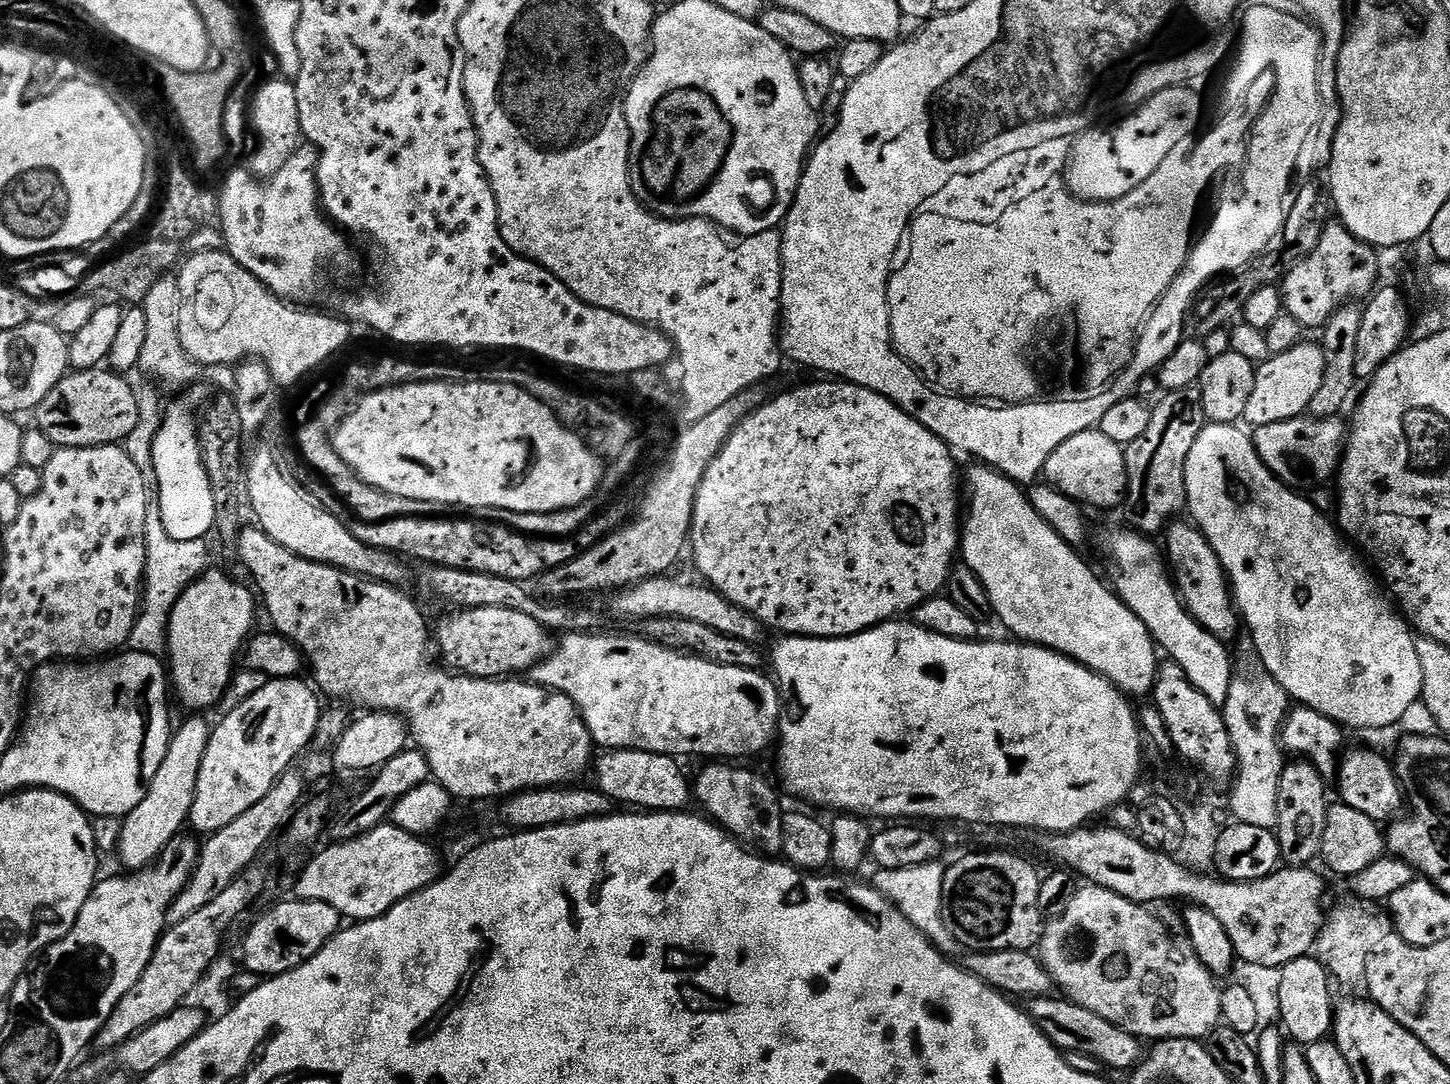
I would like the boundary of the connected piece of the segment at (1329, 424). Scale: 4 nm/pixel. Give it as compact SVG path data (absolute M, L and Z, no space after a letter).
M1305 414L1282 422L1267 423L1253 431L1255 449L1273 473L1287 484L1302 480L1322 484L1337 473L1343 446L1346 442L1346 424L1341 417L1313 417Z

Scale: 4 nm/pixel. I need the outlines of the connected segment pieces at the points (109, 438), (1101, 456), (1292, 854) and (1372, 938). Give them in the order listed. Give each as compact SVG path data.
M97 368L93 370L76 370L67 373L63 379L58 382L58 385L54 386L54 390L50 392L42 400L39 406L34 410L35 425L40 429L40 432L46 434L47 438L55 447L67 447L67 448L96 448L98 445L108 445L121 443L131 434L132 430L136 426L138 421L138 402L137 402L137 391L125 381L127 380L123 375L116 373L106 368Z
M1099 428L1080 431L1054 450L1042 474L1047 483L1077 502L1085 502L1085 499L1100 508L1121 507L1127 499L1128 490L1124 453L1123 447Z
M1296 758L1285 763L1278 786L1277 824L1274 829L1285 865L1308 866L1313 863L1312 859L1320 856L1330 807L1330 800L1324 797L1324 784L1326 777L1310 761Z
M1355 903L1329 911L1314 947L1317 959L1327 968L1329 975L1352 990L1365 987L1365 964L1368 954L1394 932L1391 915L1387 911L1380 911L1376 909L1379 907L1370 904Z

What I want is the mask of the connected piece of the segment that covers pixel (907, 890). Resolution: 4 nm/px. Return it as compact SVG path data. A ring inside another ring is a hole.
M935 862L924 865L910 866L909 869L886 869L877 871L876 880L874 879L874 887L880 891L887 900L899 908L908 921L910 921L916 929L924 933L941 952L945 954L956 954L952 952L961 951L962 945L958 943L954 934L950 930L950 926L946 926L946 918L944 917L944 874L946 868L943 863Z

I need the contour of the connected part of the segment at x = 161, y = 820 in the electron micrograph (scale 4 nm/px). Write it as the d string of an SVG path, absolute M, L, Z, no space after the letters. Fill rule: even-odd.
M192 714L188 721L180 729L171 733L168 741L168 749L162 758L162 766L158 766L158 774L146 786L142 802L129 816L123 817L124 829L120 832L120 860L125 864L125 869L139 870L155 864L156 859L162 854L162 850L170 843L175 836L181 835L183 824L189 823L192 815L192 803L198 786L198 770L202 770L202 758L206 754L206 746L212 737L212 728L203 720L203 715Z

